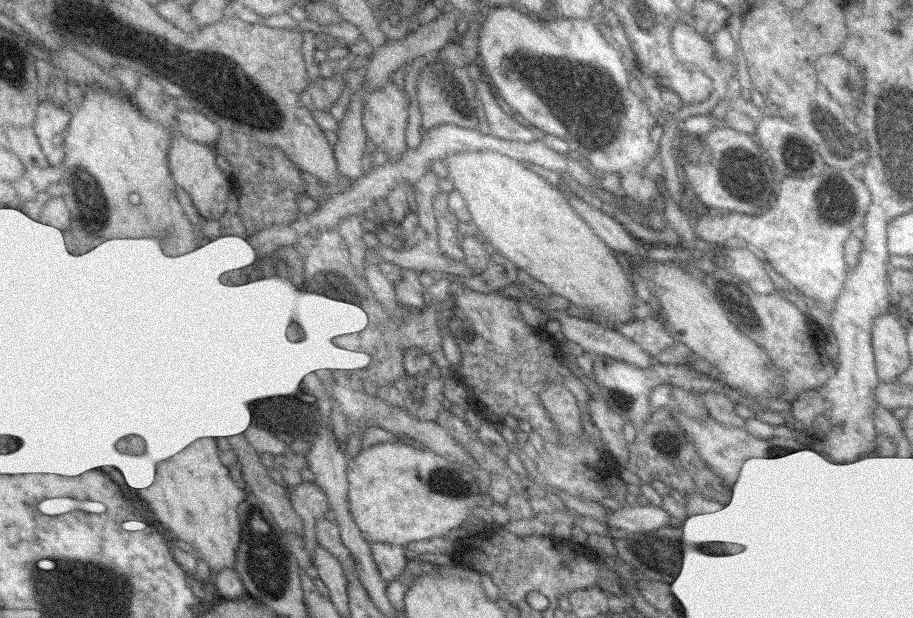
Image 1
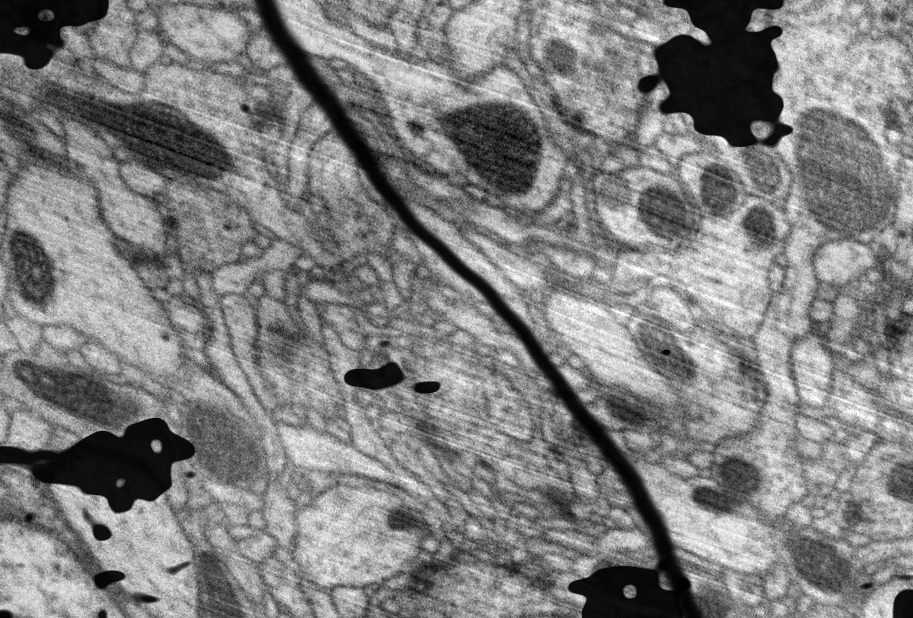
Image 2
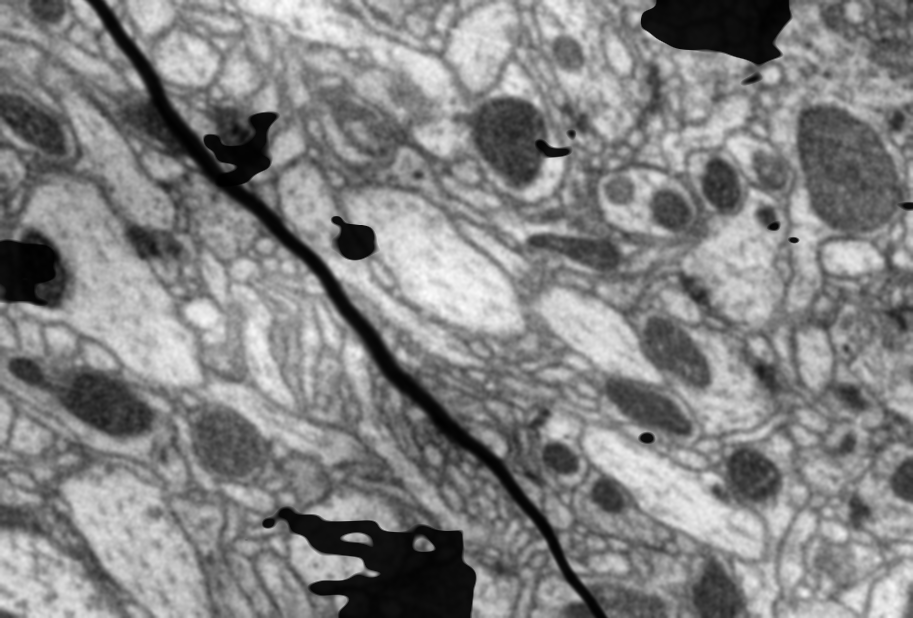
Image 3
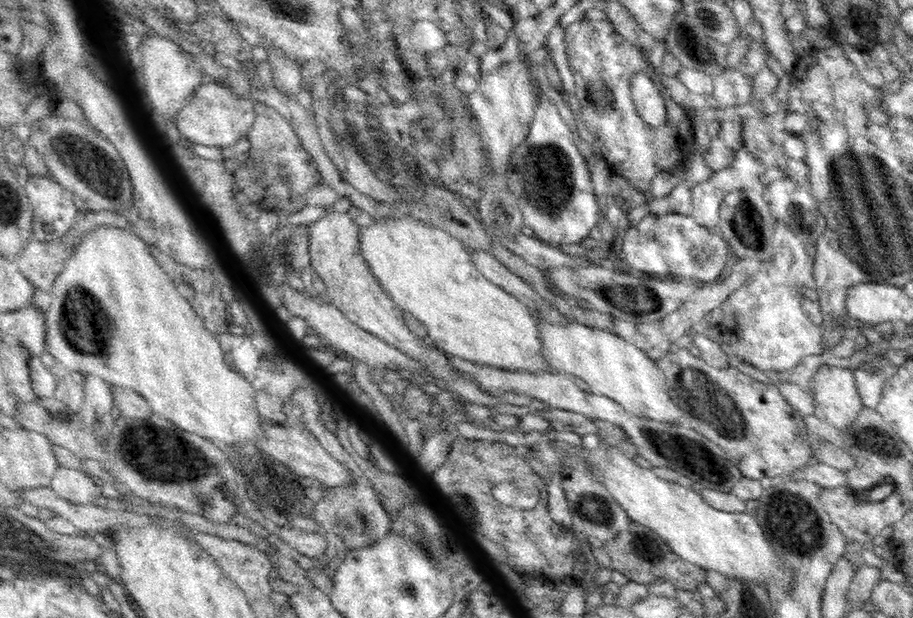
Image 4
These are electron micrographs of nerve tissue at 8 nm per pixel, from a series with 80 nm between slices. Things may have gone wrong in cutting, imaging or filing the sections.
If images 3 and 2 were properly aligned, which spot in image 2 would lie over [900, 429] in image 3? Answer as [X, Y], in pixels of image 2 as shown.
[895, 432]

